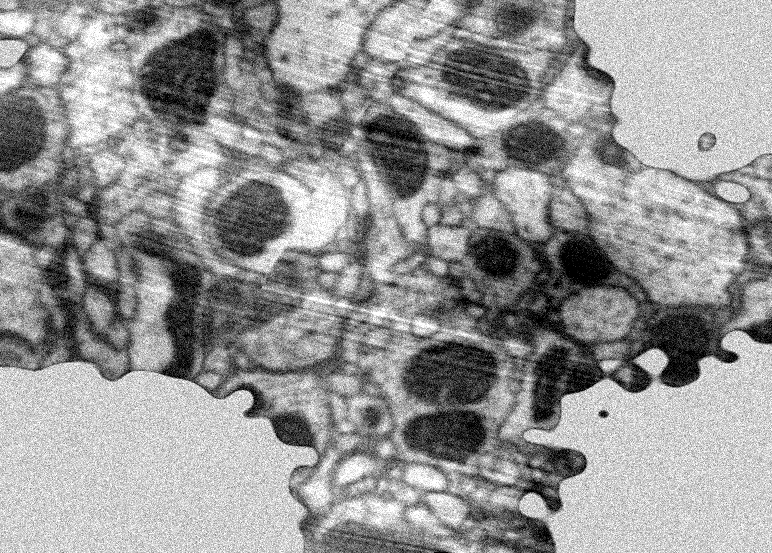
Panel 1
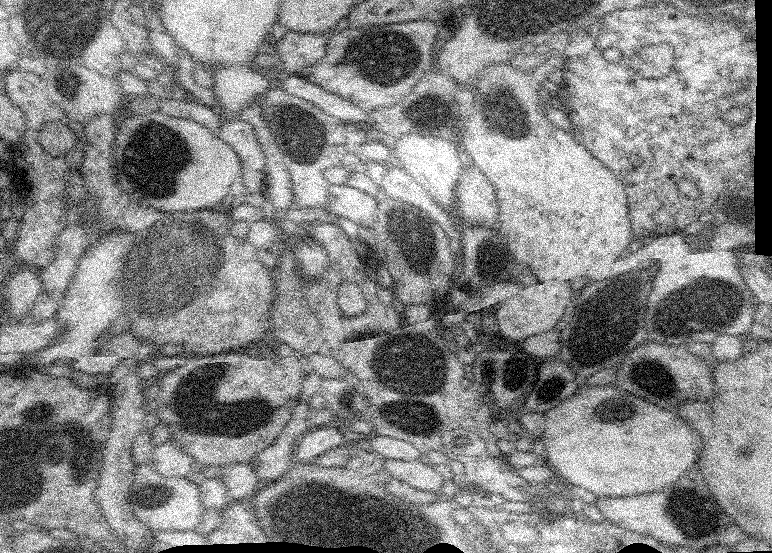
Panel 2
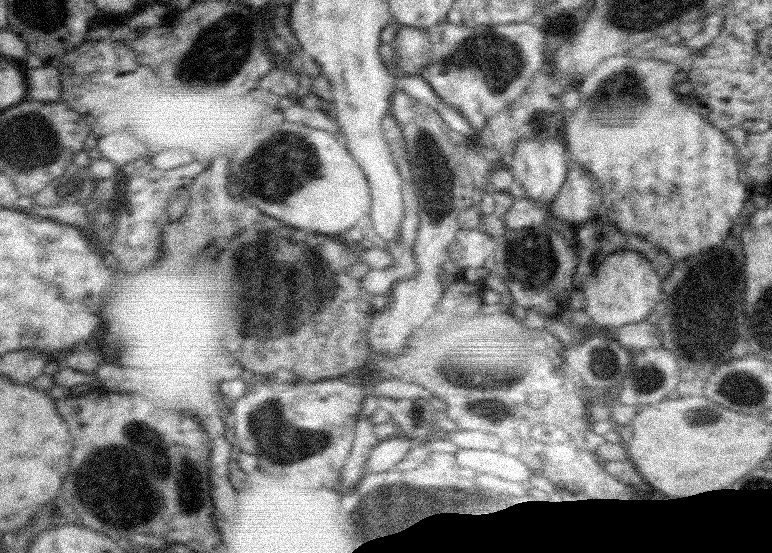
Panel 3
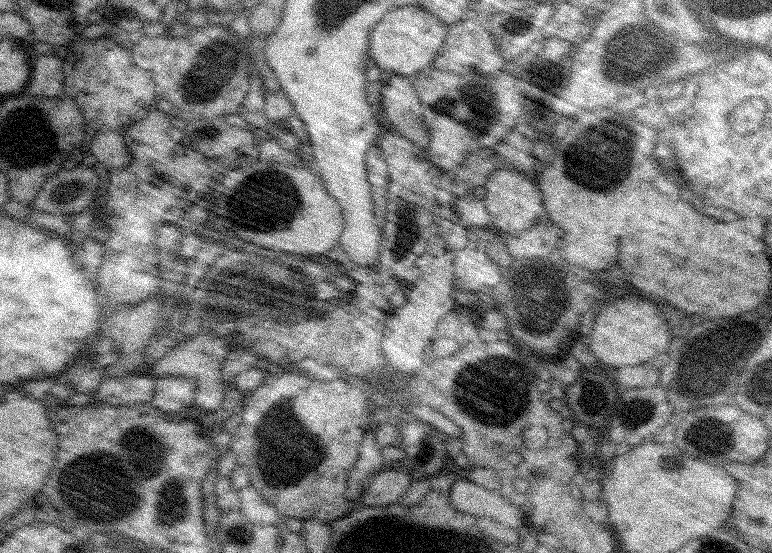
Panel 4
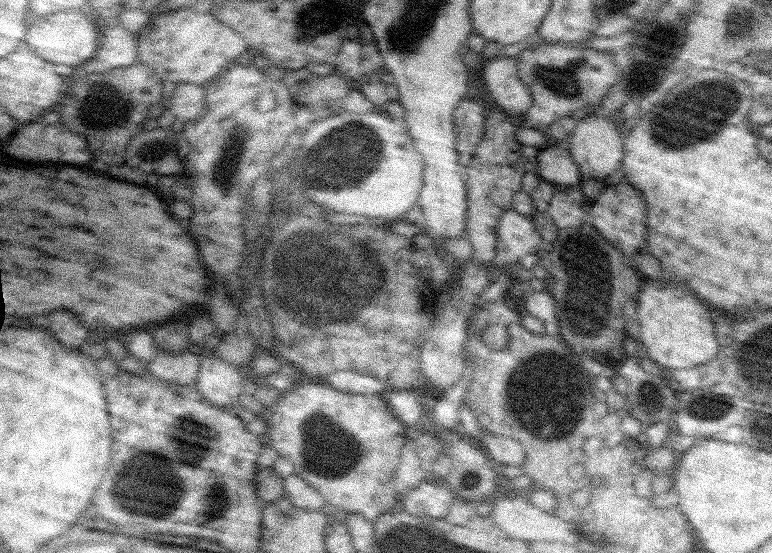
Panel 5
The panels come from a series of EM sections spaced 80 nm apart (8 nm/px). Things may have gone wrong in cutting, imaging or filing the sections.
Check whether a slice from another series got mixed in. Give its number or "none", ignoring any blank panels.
none

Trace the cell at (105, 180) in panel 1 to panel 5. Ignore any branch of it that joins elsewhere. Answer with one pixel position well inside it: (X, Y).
(188, 101)

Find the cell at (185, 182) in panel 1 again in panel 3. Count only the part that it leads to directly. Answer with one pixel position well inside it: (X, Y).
(216, 216)

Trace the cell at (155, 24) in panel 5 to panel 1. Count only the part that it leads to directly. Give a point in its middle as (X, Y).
(98, 86)

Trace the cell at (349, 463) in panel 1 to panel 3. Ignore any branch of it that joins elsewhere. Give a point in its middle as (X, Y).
(387, 455)

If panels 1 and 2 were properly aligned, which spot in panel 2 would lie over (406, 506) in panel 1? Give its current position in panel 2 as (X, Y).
(376, 474)

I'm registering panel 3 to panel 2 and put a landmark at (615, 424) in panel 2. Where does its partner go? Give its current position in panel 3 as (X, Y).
(703, 428)

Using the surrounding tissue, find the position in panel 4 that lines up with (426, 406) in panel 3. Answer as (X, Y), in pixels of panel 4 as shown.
(435, 430)

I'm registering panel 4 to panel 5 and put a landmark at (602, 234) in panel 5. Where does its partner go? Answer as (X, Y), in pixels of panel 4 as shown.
(564, 262)

